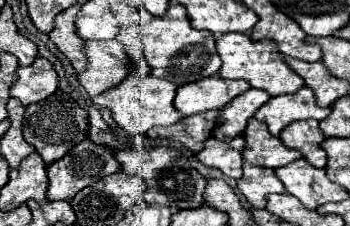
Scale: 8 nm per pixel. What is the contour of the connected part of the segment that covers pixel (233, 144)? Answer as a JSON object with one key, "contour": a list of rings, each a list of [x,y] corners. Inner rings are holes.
{"contour":[[[241,136],[233,138],[231,142],[221,142],[221,140],[215,140],[215,138],[207,138],[203,150],[197,152],[195,156],[205,166],[217,168],[225,176],[231,176],[231,178],[239,180],[241,178],[241,166],[243,166],[243,156],[241,156],[243,144],[245,144],[245,140]]]}

